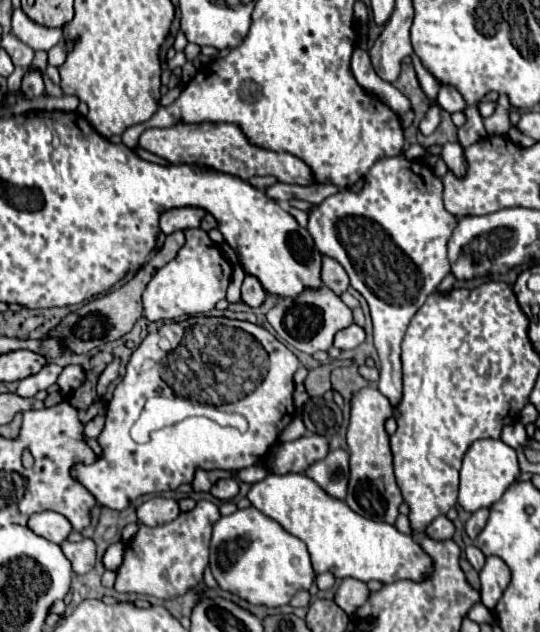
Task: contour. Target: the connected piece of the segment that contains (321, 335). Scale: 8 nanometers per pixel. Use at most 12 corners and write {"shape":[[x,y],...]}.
{"shape":[[325,284],[279,298],[265,314],[281,342],[305,354],[331,348],[353,324]]}

